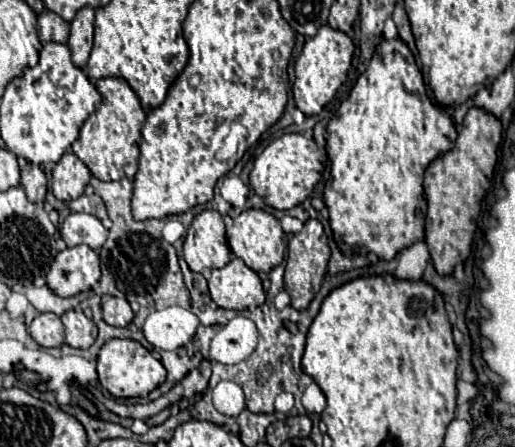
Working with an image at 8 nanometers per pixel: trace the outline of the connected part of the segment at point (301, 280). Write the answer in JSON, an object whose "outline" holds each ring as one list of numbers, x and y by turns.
{"outline":[[309,219,305,227,297,235,293,235,293,239,289,241,289,253,287,253,287,265,285,265,285,291,291,297,291,307,295,307,297,311,307,309,311,299,319,291,329,255,331,253,327,245,327,235,317,219]]}

